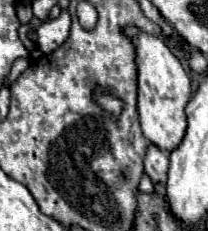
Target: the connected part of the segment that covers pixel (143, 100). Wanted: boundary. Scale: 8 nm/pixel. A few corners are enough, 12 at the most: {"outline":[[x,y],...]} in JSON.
{"outline":[[162,37],[136,49],[144,137],[172,151],[186,133],[190,77]]}

